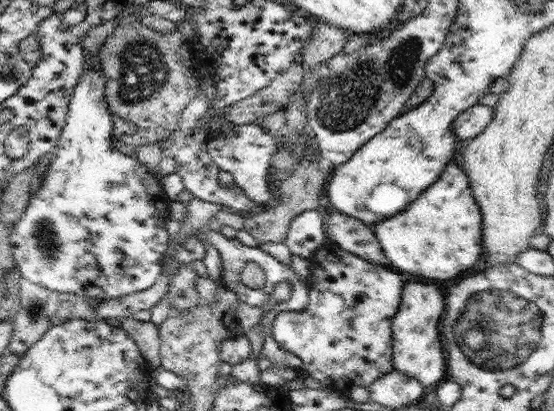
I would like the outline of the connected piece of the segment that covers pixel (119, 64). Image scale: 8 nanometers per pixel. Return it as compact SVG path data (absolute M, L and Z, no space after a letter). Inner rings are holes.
M135 20L125 26L116 26L101 46L99 59L104 76L107 78L105 98L109 111L137 126L136 135L124 138L127 144L133 147L145 144L156 145L159 139L170 136L177 127L183 110L197 96L200 80L195 67L187 62L185 56L179 54L185 40L187 39L179 29L167 34L160 33L145 26L141 20Z

